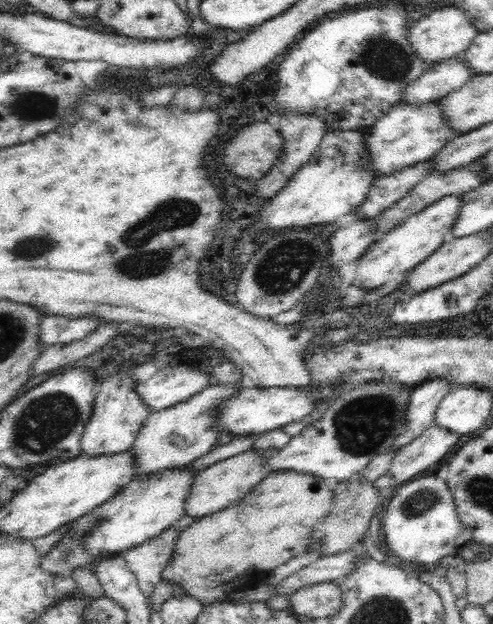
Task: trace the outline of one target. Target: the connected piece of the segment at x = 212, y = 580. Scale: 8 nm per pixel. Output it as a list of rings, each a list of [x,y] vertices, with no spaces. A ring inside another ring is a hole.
[[[273,470],[270,471],[265,479],[253,487],[253,489],[245,495],[243,499],[219,510],[218,512],[207,515],[201,519],[197,519],[191,526],[180,533],[179,540],[177,541],[175,554],[172,561],[166,568],[163,575],[164,581],[170,581],[174,586],[183,586],[187,590],[187,595],[191,595],[194,599],[197,599],[202,605],[209,606],[213,604],[217,599],[225,596],[225,593],[229,591],[229,587],[236,579],[241,579],[246,575],[253,575],[255,572],[271,571],[289,562],[291,559],[299,557],[310,550],[310,546],[314,543],[314,532],[318,527],[318,524],[329,515],[329,511],[333,509],[333,503],[335,503],[335,494],[333,490],[329,488],[329,485],[325,483],[323,478],[315,475],[307,475],[305,473],[297,472],[297,470]]]

